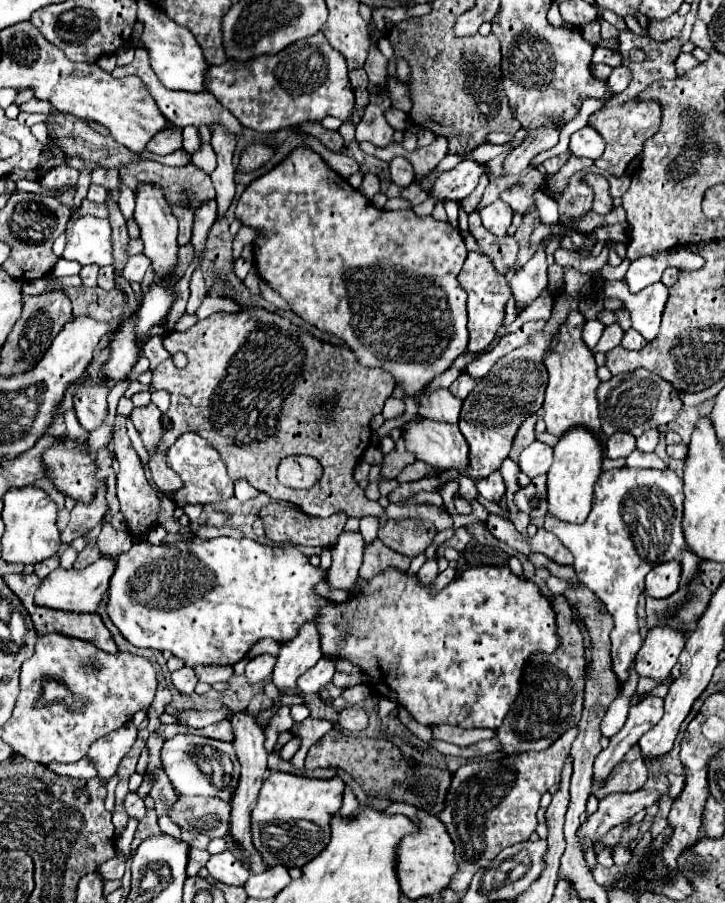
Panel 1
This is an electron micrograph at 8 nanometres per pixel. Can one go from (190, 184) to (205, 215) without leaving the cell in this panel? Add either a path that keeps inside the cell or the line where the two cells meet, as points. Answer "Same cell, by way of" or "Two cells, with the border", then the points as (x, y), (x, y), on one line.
Two cells, with the border (190, 243), (192, 237), (192, 224), (194, 221), (194, 212), (201, 206), (201, 203), (203, 203), (203, 201), (208, 201), (209, 199), (216, 198)

